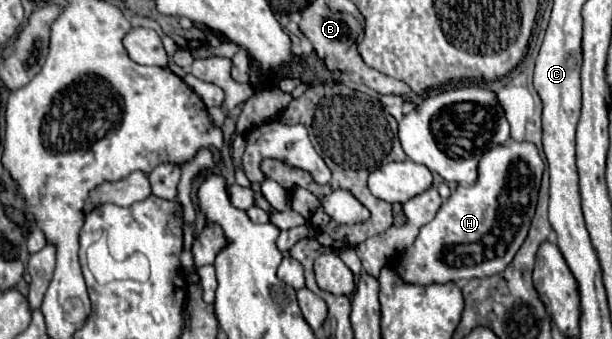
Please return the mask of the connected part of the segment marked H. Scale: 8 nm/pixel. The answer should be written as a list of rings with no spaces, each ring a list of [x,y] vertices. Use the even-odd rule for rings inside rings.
[[[511,139],[505,145],[495,145],[493,149],[489,149],[479,161],[479,177],[475,185],[455,189],[455,193],[441,205],[435,219],[421,227],[413,245],[399,255],[397,267],[393,269],[401,277],[401,281],[409,285],[431,285],[473,277],[491,277],[501,273],[513,261],[515,253],[527,237],[531,217],[535,215],[543,167],[545,163],[537,147],[529,141],[519,143]]]

